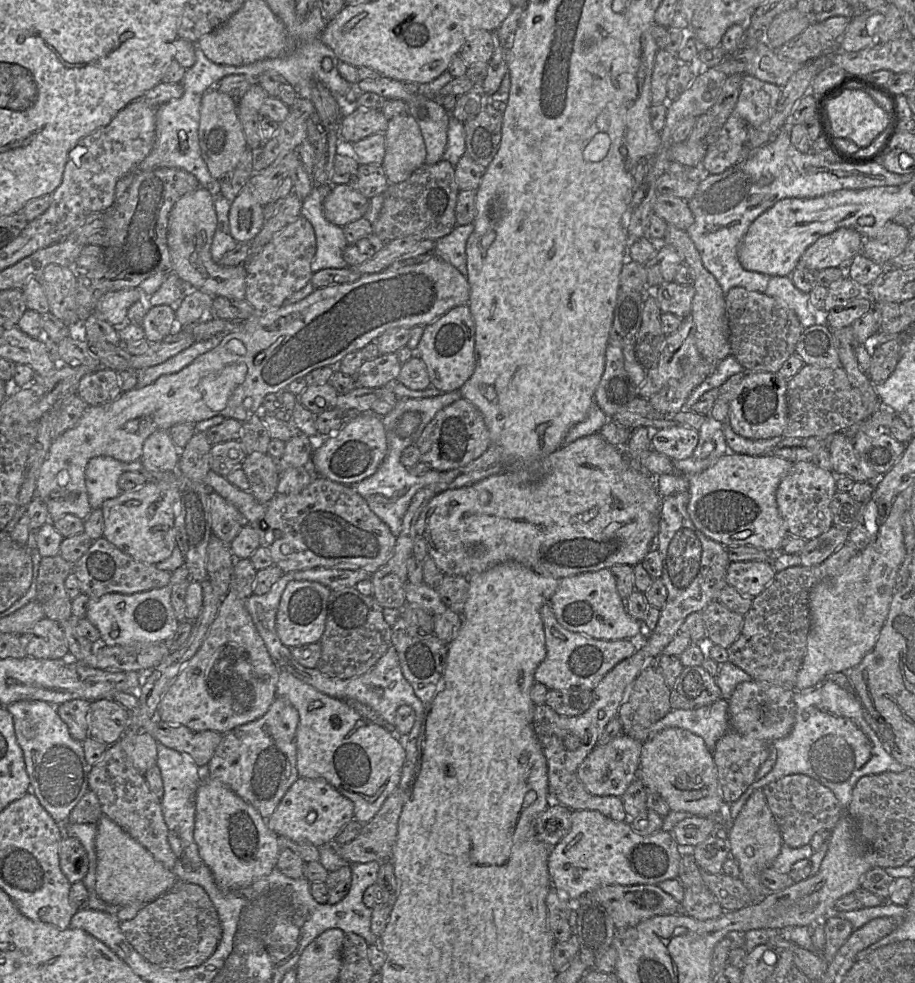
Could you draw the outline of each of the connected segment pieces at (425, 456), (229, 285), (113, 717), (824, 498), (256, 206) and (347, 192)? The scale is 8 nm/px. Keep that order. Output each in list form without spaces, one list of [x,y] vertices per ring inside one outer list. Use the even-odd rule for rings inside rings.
[[[464,398],[438,411],[414,443],[420,453],[420,462],[440,472],[469,464],[480,457],[490,444],[490,434],[482,414]]]
[[[199,186],[194,191],[183,195],[174,204],[168,219],[167,233],[172,270],[189,290],[200,290],[213,297],[244,300],[245,265],[223,267],[211,258],[210,248],[216,225],[214,197],[207,189]]]
[[[111,699],[91,701],[88,734],[107,746],[116,743],[127,731],[129,711]]]
[[[799,461],[792,464],[789,473],[781,480],[776,491],[778,510],[788,535],[810,541],[833,526],[830,504],[837,492],[837,478],[833,471],[819,468],[812,462]]]
[[[247,186],[231,202],[228,221],[230,235],[238,243],[250,244],[261,230],[265,222],[263,206]]]
[[[350,184],[333,185],[325,197],[322,210],[332,224],[343,227],[363,217],[369,199],[354,190]]]

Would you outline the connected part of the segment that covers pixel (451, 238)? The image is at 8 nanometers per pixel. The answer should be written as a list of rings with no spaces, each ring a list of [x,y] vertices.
[[[473,223],[456,225],[449,234],[435,242],[433,251],[433,255],[453,265],[466,279],[466,243],[473,230]]]

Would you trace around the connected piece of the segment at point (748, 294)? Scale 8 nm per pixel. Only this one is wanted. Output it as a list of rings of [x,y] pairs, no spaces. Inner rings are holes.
[[[733,287],[724,296],[731,355],[746,372],[777,373],[782,364],[795,353],[797,341],[804,329],[796,313],[777,298],[742,287]]]

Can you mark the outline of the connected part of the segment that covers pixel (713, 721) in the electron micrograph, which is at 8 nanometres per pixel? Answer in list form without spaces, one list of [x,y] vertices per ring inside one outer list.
[[[723,698],[698,709],[671,709],[648,728],[634,726],[622,733],[640,742],[651,739],[667,728],[682,728],[701,737],[713,753],[717,741],[729,730],[728,702]]]

